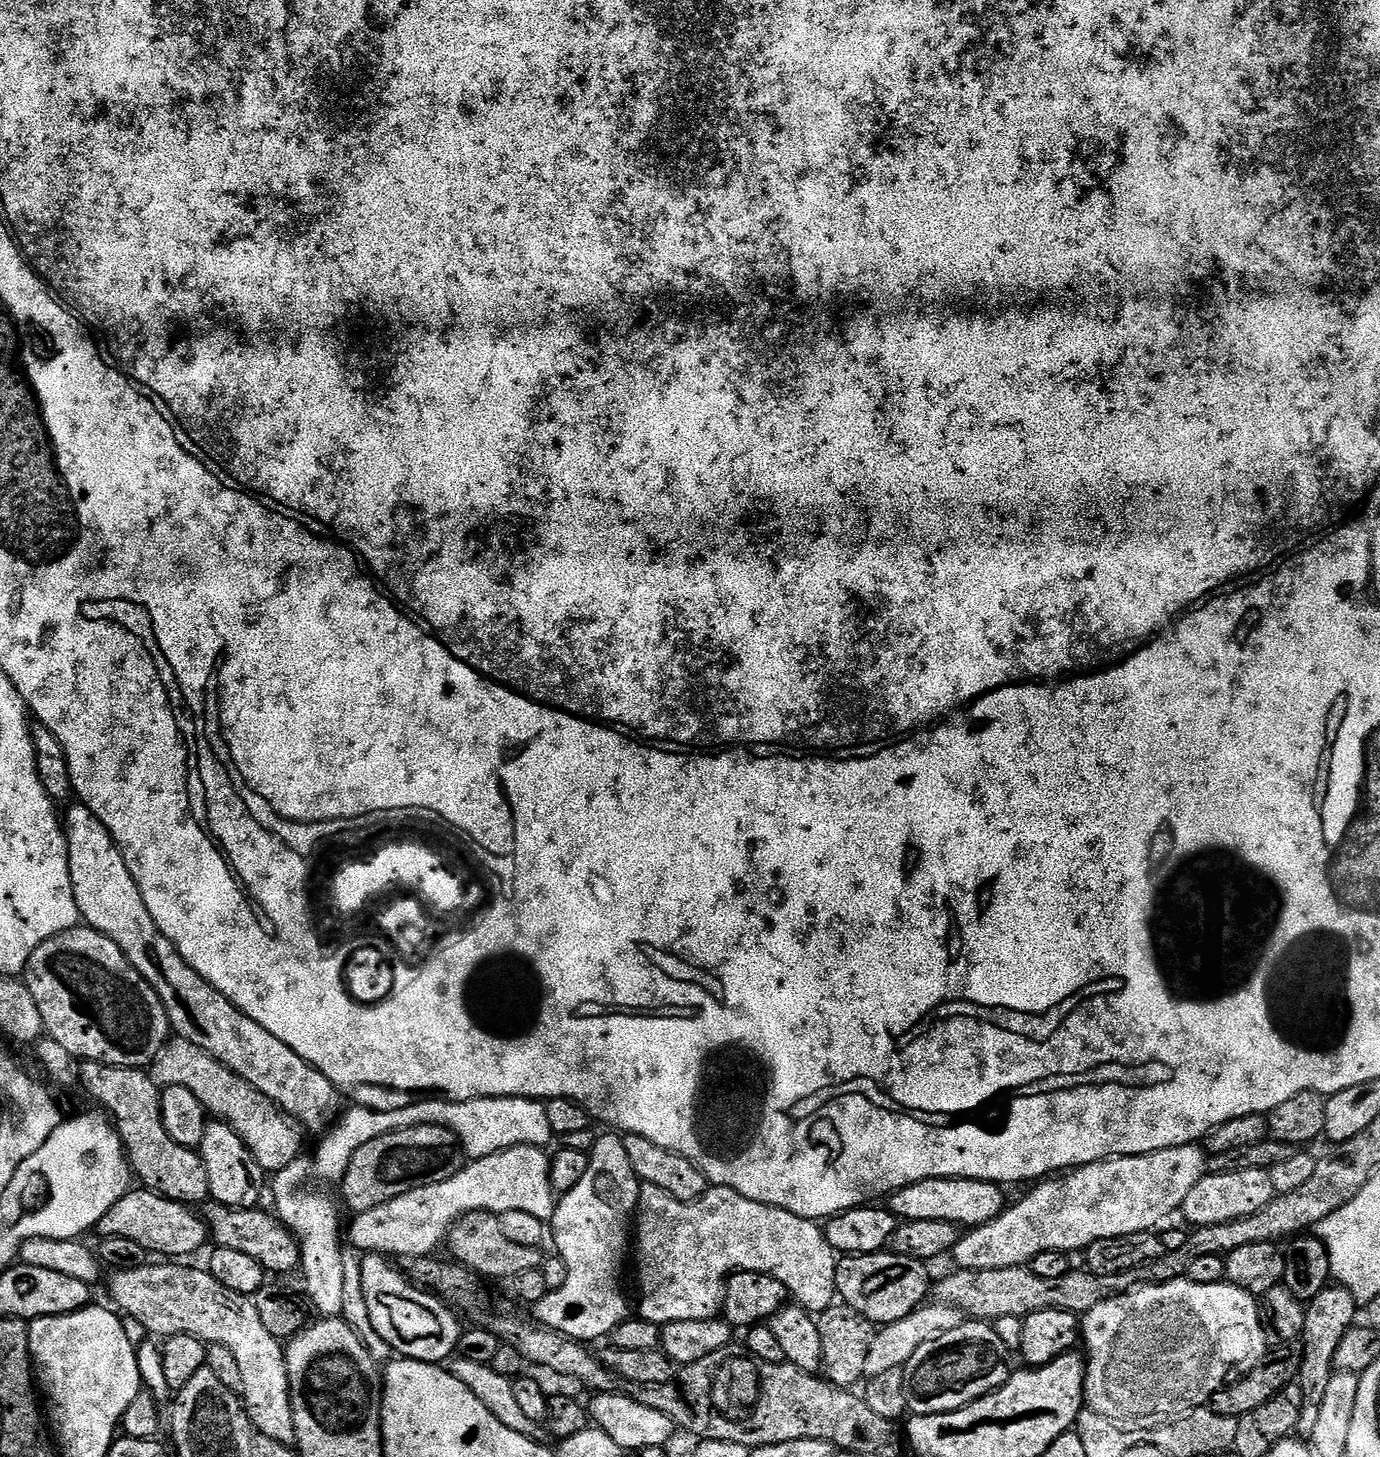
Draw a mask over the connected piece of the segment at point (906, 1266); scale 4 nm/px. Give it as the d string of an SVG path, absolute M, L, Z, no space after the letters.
M891 1250L865 1256L844 1256L836 1266L836 1294L871 1324L883 1326L898 1322L898 1318L906 1318L906 1314L915 1312L929 1299L928 1268L923 1260L900 1256Z

